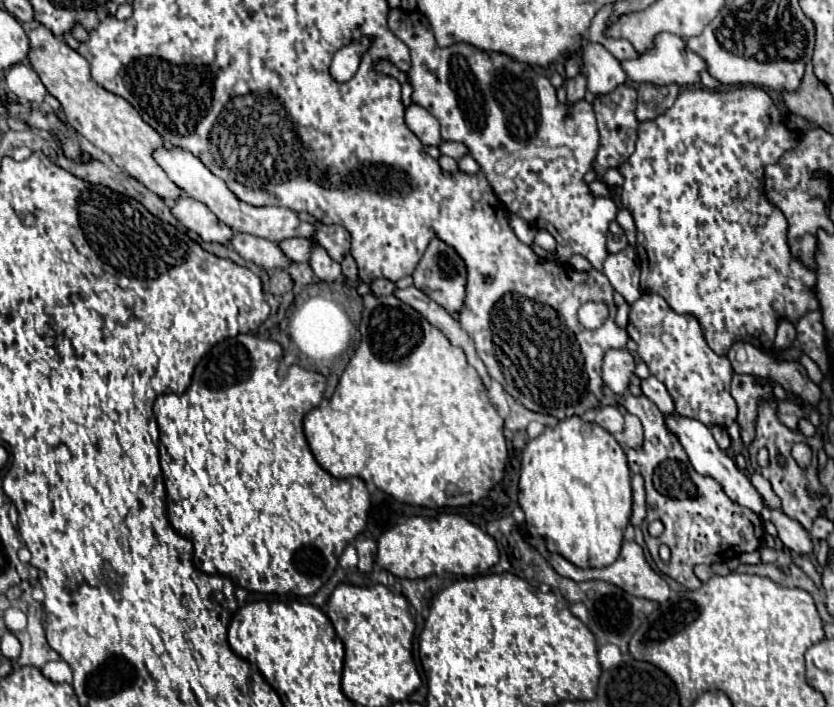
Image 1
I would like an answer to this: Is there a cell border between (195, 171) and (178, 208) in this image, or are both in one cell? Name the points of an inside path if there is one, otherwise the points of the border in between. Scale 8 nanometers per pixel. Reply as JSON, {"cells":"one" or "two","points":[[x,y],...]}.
{"cells":"two","points":[[184,194],[206,204],[235,233]]}

